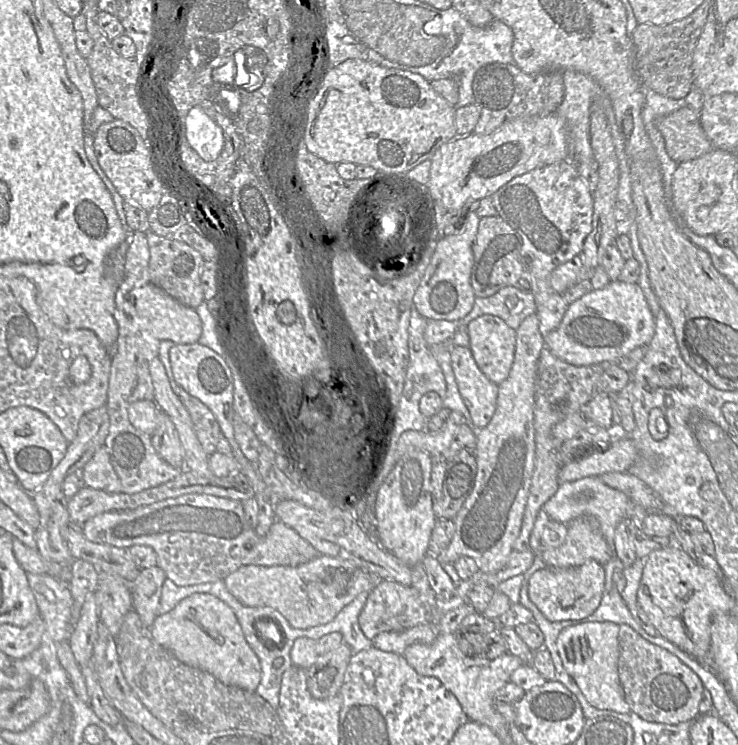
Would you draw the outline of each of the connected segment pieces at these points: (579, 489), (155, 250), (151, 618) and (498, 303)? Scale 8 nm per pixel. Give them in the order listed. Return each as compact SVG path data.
M585 477L571 482L559 483L556 493L542 506L541 510L551 520L564 524L581 516L593 517L598 524L600 533L609 544L613 543L616 527L622 520L639 521L650 513L635 504L621 491L604 484L600 477Z
M151 231L146 232L146 237L150 253L148 263L150 283L179 303L196 309L204 301L201 283L201 274L204 270L202 255L181 241L166 239Z
M153 566L141 570L136 581L132 584L133 610L135 610L142 623L146 627L150 627L155 621L158 614L158 607L162 594L162 587L166 580L166 574L159 566Z
M504 287L489 297L476 297L472 310L461 319L460 327L482 315L501 318L509 327L516 330L529 315L537 312L535 296L514 287Z

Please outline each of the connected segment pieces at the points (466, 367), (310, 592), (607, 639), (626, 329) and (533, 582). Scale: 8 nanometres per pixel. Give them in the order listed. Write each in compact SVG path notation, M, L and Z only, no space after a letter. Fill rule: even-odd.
M454 346L450 359L459 393L468 411L469 423L475 429L481 429L490 422L495 412L498 385L479 369L468 347Z
M319 555L298 566L242 566L223 581L228 591L243 604L250 607L271 607L297 629L308 629L331 622L360 593L370 592L377 582L354 563L325 555Z
M588 622L571 626L560 633L556 646L565 671L573 678L587 702L616 714L630 713L619 679L618 660L620 626L613 622Z
M610 282L599 290L592 290L570 304L558 327L545 336L545 347L560 360L574 366L590 366L613 362L640 346L646 346L655 334L655 318L637 284Z
M591 560L568 568L544 568L536 571L527 581L528 597L550 622L581 620L592 615L605 594L605 570Z

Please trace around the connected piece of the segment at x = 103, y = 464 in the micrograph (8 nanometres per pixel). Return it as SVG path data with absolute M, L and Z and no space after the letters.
M104 447L98 449L93 457L80 470L82 487L89 487L110 493L121 492L120 480L110 462Z

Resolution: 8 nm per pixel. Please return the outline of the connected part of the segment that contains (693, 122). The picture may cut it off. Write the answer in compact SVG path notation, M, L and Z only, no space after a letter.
M691 104L662 117L657 128L668 156L678 164L701 157L714 148L702 126L699 110Z

